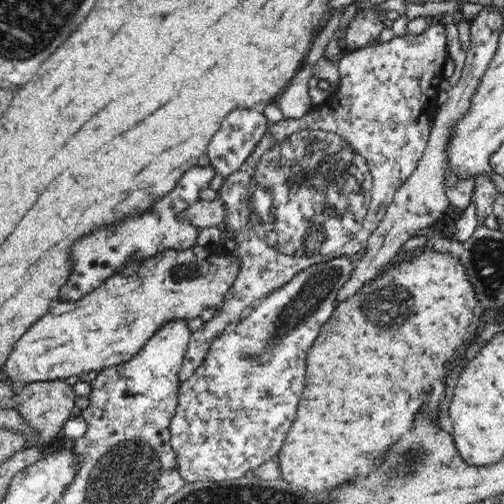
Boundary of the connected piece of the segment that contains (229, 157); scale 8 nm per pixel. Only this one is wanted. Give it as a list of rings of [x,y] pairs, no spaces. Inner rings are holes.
[[[261,107],[234,110],[220,125],[220,130],[213,134],[210,144],[206,148],[209,164],[216,169],[216,174],[224,178],[236,172],[244,161],[254,152],[258,142],[269,128],[269,121],[264,116]]]

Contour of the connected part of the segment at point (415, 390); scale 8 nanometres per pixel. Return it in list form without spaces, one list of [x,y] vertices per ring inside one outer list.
[[[427,250],[417,251],[416,257],[411,261],[403,261],[390,270],[383,271],[376,279],[370,281],[366,286],[352,294],[348,300],[335,305],[333,315],[325,322],[318,336],[314,339],[311,348],[306,356],[306,378],[305,387],[302,392],[301,401],[298,403],[296,418],[288,431],[286,440],[278,453],[278,461],[281,479],[295,486],[308,488],[310,493],[328,492],[330,488],[343,486],[350,480],[358,480],[362,476],[368,476],[372,466],[382,460],[382,456],[390,450],[390,446],[396,444],[401,436],[408,432],[419,415],[420,408],[428,394],[432,392],[434,382],[442,372],[446,372],[446,362],[454,358],[458,346],[464,342],[468,336],[468,326],[476,317],[478,308],[477,296],[462,266],[461,260],[450,253],[440,253],[438,251]]]

